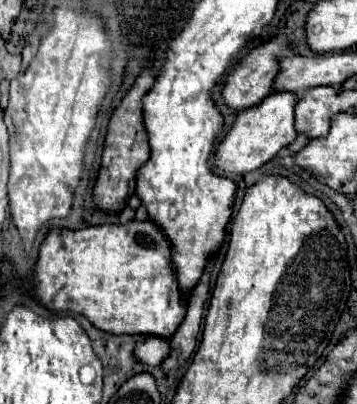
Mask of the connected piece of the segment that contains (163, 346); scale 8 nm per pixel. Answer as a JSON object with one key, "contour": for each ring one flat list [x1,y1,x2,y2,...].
{"contour":[[154,336,142,338,134,348,134,358,148,366,160,366,168,354,170,354,168,340,154,338]]}

